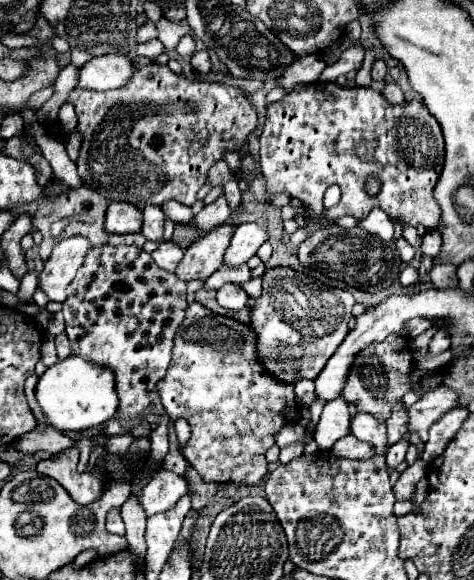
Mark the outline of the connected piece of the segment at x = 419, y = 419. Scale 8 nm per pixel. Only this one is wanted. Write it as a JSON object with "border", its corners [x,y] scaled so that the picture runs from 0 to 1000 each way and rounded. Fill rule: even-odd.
{"border":[[[937,666],[903,672],[899,679],[886,683],[886,690],[873,700],[865,700],[865,707],[861,707],[861,714],[865,714],[861,741],[882,745],[890,762],[899,766],[903,741],[916,731],[916,724],[924,724],[937,710],[945,710],[962,700],[966,700],[966,679],[958,672],[937,669]]]}

